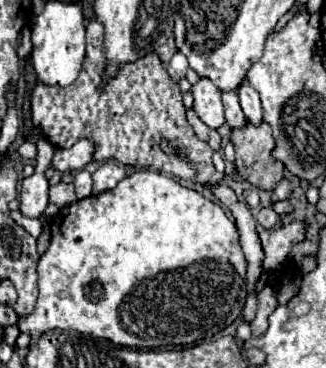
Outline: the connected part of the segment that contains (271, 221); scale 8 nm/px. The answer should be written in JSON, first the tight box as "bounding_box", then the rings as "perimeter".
{"bounding_box":[257,208,279,230],"perimeter":[[[261,208],[261,212],[257,214],[257,220],[259,220],[259,224],[263,226],[263,228],[267,228],[267,230],[273,230],[277,224],[279,224],[279,216],[275,214],[275,210],[273,208]]]}

